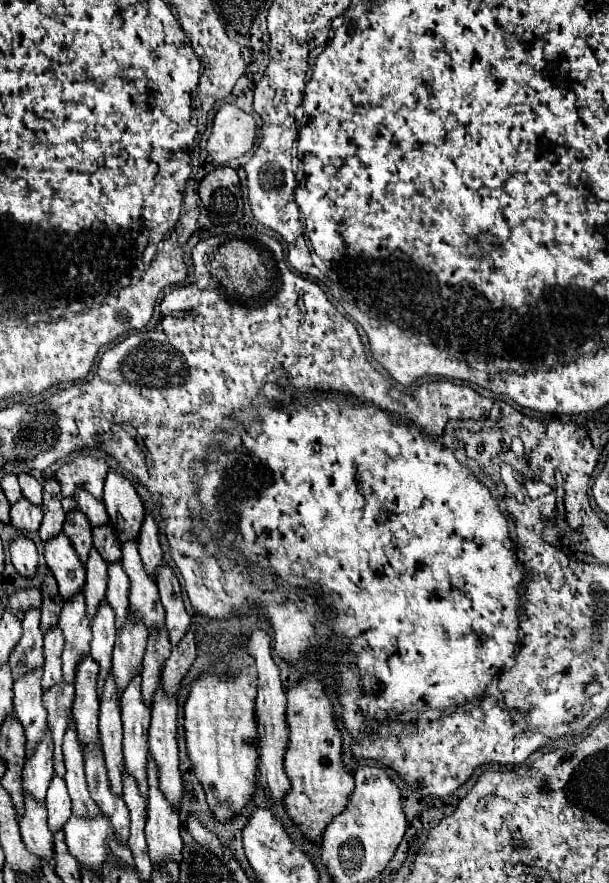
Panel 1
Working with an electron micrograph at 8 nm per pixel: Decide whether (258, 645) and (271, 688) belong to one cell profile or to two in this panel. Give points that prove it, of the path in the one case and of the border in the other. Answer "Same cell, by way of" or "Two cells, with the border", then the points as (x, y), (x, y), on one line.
Same cell, by way of (268, 667)

